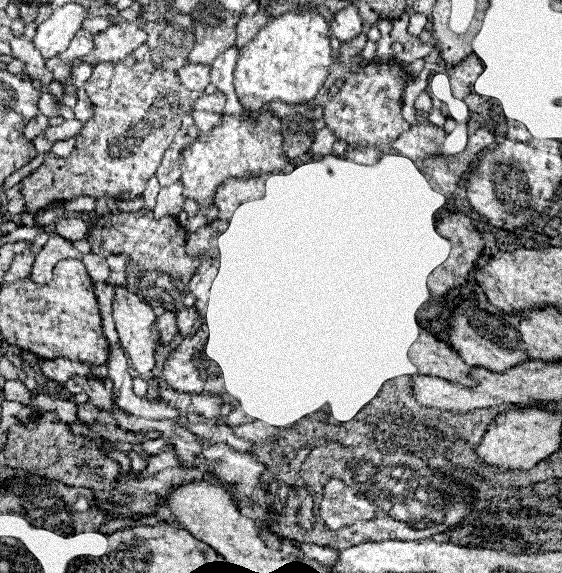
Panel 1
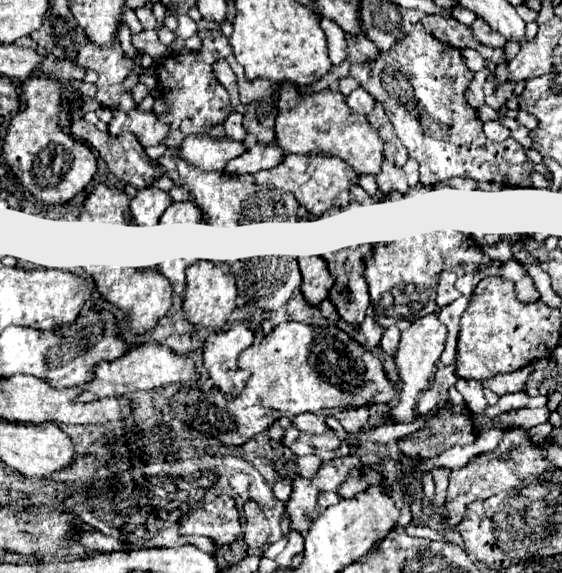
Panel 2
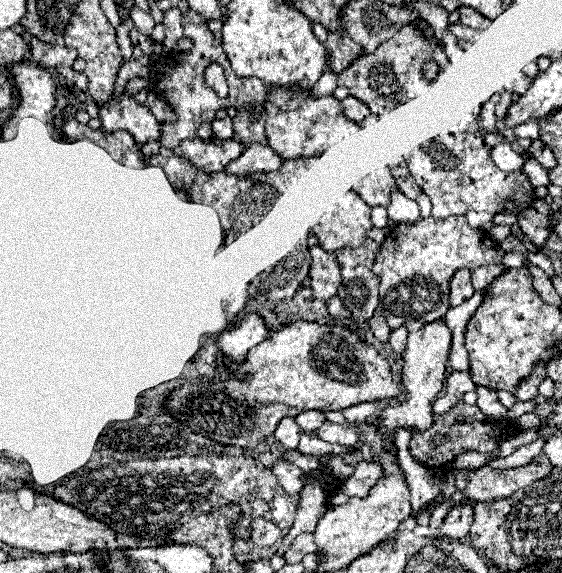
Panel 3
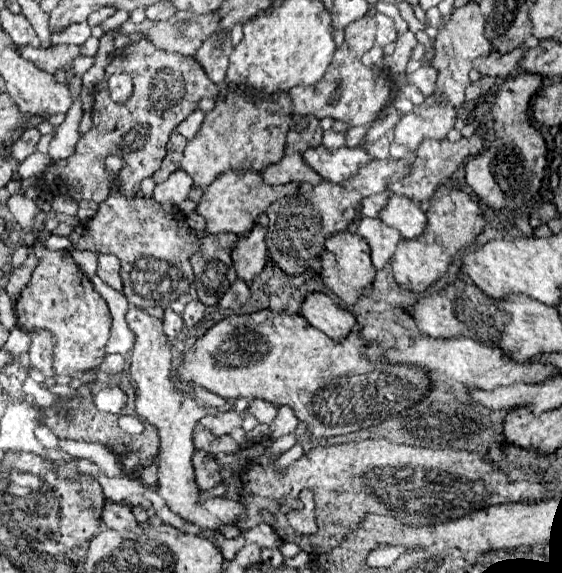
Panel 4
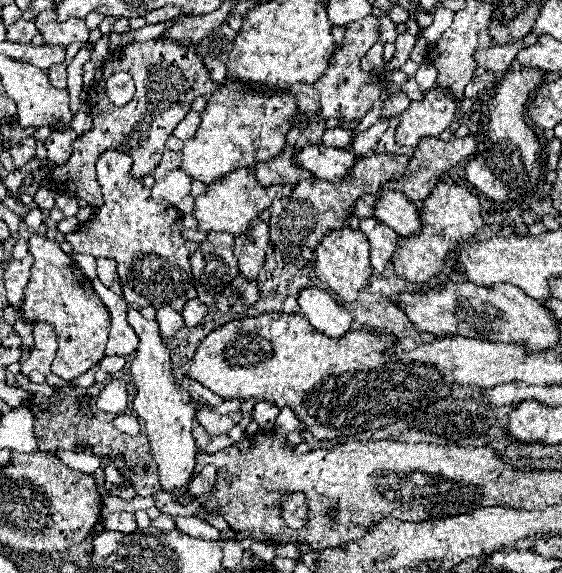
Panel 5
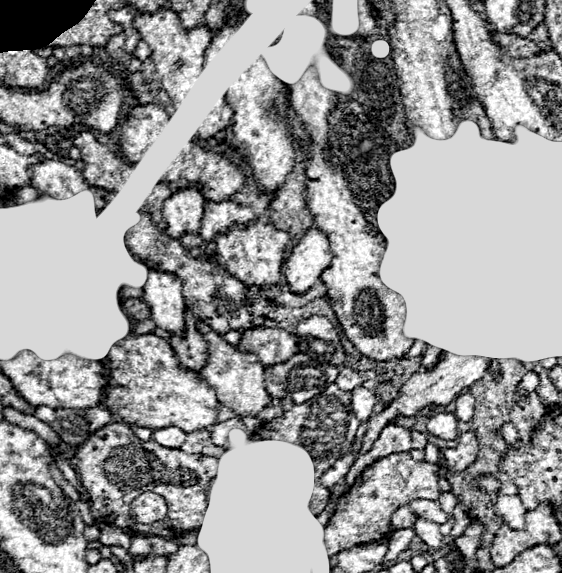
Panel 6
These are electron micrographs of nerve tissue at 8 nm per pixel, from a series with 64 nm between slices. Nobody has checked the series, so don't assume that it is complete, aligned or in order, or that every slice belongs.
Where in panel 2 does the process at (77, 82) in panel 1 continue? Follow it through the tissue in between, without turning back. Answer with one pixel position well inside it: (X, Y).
(476, 63)

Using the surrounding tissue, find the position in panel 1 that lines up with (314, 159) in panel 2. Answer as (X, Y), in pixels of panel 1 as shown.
(247, 176)

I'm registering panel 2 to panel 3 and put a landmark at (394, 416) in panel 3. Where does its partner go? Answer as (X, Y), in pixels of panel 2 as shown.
(385, 417)

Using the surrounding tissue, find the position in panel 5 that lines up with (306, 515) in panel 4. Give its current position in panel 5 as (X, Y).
(306, 515)

